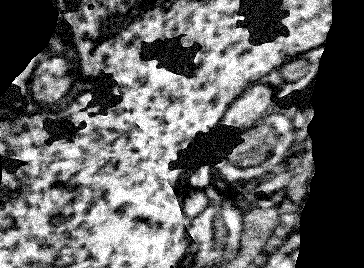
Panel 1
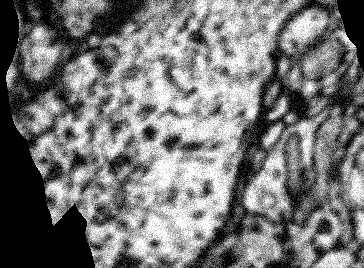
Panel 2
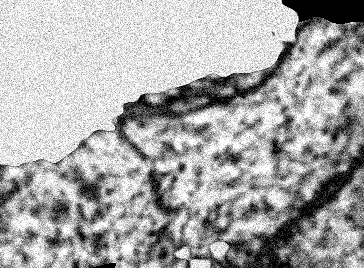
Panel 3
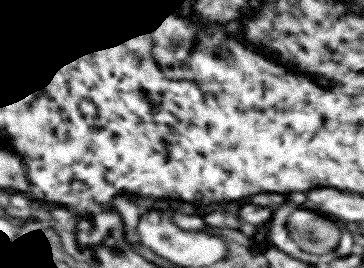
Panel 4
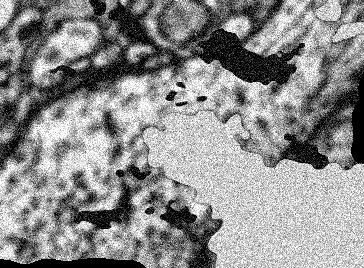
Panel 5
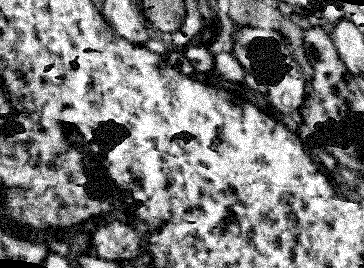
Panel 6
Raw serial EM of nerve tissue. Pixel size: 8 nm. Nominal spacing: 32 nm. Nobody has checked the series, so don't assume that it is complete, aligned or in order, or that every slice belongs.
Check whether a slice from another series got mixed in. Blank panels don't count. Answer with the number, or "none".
none

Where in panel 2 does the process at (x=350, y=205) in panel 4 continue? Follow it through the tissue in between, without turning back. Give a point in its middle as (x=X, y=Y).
(x=302, y=32)

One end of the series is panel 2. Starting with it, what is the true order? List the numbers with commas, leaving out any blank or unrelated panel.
2, 1, 6, 5, 4, 3

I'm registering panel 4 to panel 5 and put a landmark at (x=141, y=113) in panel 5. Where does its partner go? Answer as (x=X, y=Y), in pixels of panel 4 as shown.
(x=230, y=154)

